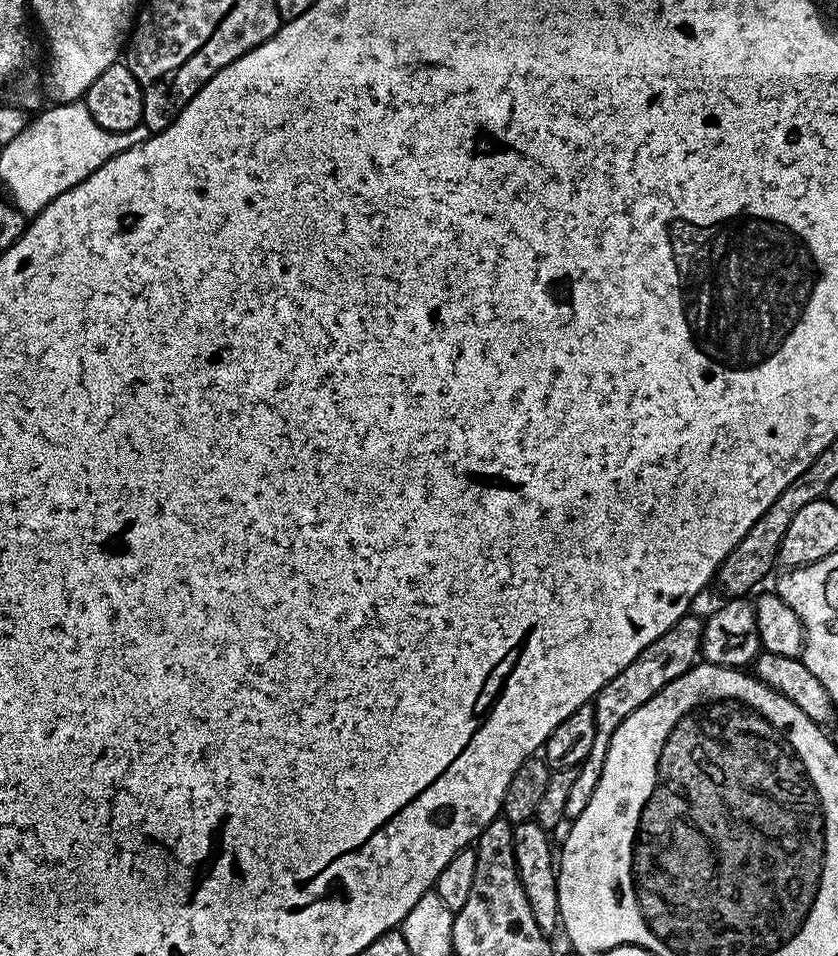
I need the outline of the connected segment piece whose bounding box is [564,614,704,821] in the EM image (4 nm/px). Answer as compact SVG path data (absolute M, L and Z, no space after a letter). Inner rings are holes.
M695 614L683 616L678 623L670 626L670 630L666 630L666 634L662 634L662 638L650 642L650 646L646 646L646 650L642 650L642 654L638 654L638 658L634 658L634 662L630 662L626 670L614 674L614 678L610 678L610 682L606 682L606 686L602 686L602 690L595 696L594 743L590 746L588 757L576 769L574 786L566 797L564 815L569 821L576 820L578 814L586 810L586 802L590 802L598 786L602 766L606 766L606 754L610 750L614 730L618 730L618 726L622 726L622 722L626 722L626 718L630 718L630 714L638 710L638 706L650 702L650 698L654 698L658 690L693 668L700 656L703 629L704 620L701 617L698 618Z

